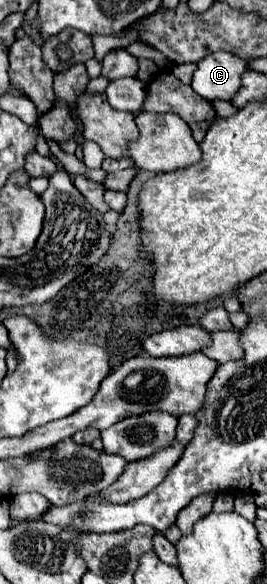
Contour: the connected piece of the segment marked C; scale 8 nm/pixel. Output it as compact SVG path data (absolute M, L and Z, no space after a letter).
M212 52L198 62L192 78L192 90L204 100L232 100L242 86L242 74L248 62L230 52Z

